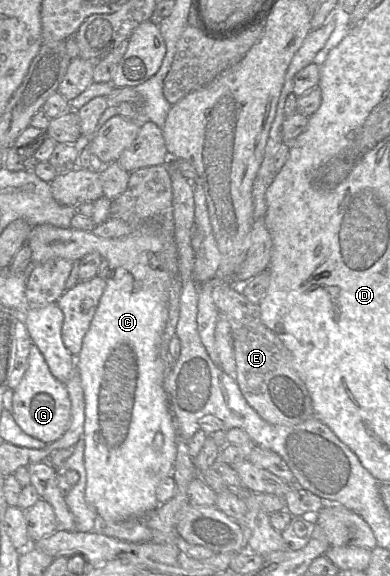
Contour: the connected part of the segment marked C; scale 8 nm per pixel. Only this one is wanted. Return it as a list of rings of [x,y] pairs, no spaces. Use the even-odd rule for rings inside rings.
[[[41,224],[32,227],[27,244],[32,251],[31,261],[34,264],[55,258],[80,261],[93,252],[108,261],[110,271],[104,292],[83,338],[81,351],[76,356],[76,369],[84,391],[85,499],[106,523],[141,517],[159,506],[156,489],[164,478],[172,476],[178,451],[176,425],[165,390],[165,379],[172,359],[167,353],[167,345],[164,346],[169,287],[179,274],[175,241],[163,241],[155,233],[101,238],[92,231]],[[157,433],[163,435],[160,450],[154,450],[152,446]]]

